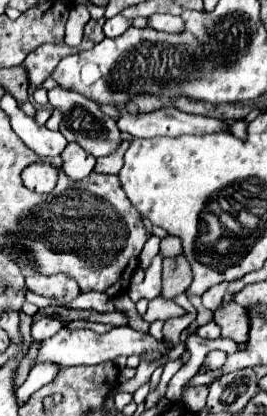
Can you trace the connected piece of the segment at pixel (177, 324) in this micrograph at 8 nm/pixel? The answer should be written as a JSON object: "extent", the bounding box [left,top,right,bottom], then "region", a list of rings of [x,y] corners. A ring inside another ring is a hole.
{"extent":[162,293,197,345],"region":[[[185,293],[177,295],[174,301],[178,305],[185,305],[185,315],[179,318],[169,319],[165,321],[162,328],[164,339],[169,339],[174,345],[179,343],[182,331],[189,327],[189,325],[196,319],[197,311],[190,303]]]}

